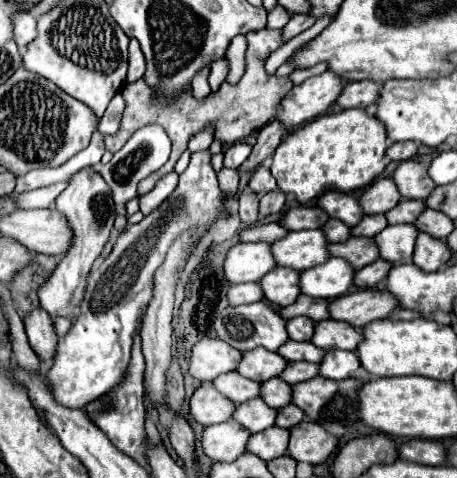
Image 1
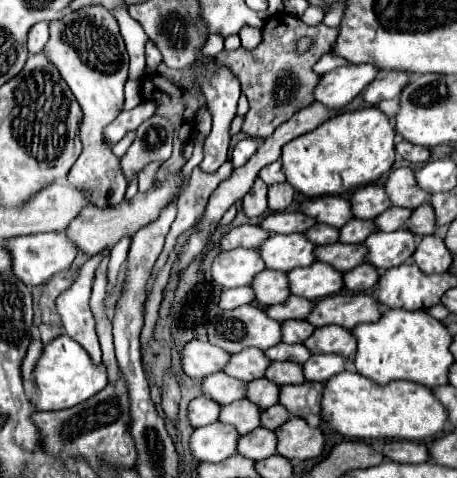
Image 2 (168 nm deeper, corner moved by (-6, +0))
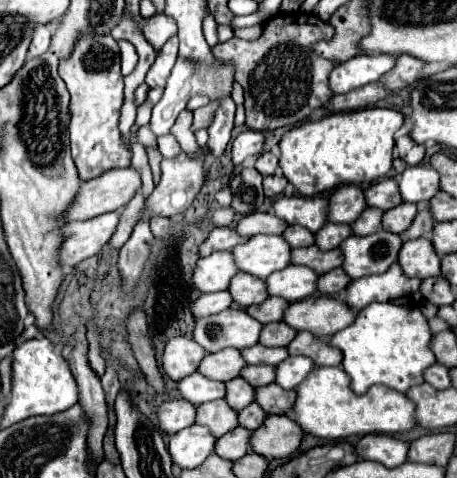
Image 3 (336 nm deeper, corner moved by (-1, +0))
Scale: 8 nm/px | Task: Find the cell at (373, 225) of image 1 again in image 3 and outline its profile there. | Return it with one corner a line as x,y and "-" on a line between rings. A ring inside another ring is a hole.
330,222
316,232
316,246
320,250
332,250
332,248
338,248
348,236
352,236
352,228
348,224

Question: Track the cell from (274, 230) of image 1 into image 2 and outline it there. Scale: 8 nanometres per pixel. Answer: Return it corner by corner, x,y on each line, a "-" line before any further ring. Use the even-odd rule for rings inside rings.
237,226
233,230
229,230
221,240
219,240
219,248
221,250
233,250
233,248
259,248
259,244
263,244
263,240
267,240
269,232
263,232
263,228
259,226

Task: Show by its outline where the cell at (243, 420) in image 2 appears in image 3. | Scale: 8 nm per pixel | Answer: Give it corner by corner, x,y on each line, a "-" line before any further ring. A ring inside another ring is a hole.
214,400
198,406
196,424
204,424
210,428
210,432
218,438
230,432
232,428
238,428
238,412
234,412
226,400

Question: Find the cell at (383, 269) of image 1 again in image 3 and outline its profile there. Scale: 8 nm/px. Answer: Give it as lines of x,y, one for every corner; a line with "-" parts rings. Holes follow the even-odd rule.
334,268
318,278
318,292
322,294
340,294
346,290
346,284
350,284
350,276
342,268

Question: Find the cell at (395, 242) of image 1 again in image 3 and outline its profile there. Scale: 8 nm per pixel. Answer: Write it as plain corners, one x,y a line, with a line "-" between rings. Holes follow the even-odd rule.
386,230
370,236
350,236
340,244
344,252
342,268
352,280
370,274
382,274
398,260
402,244
404,242
400,234

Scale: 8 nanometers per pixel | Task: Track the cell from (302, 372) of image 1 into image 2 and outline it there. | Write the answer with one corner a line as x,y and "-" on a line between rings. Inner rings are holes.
271,362
265,370
265,378
275,382
277,386
283,384
303,384
303,368
295,362

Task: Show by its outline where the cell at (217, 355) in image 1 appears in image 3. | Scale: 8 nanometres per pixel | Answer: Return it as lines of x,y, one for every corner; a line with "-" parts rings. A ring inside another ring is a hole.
174,336
168,340
164,354
162,354
162,368
172,380
182,380
196,372
198,364
206,356
206,350
196,344
192,338
186,336

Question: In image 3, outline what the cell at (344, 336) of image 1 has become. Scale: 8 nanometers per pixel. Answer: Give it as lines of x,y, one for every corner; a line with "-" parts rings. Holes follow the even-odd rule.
298,332
298,336
288,344
288,352
292,356
308,356
318,366
340,366
342,352
338,348
330,348
328,340
320,340
312,332

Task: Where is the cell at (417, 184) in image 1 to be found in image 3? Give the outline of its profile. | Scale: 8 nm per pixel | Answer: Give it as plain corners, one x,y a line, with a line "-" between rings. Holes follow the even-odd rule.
384,178
382,182
374,182
364,190
364,194
368,206
376,206
382,210
390,210
402,202
402,196
398,196
396,178

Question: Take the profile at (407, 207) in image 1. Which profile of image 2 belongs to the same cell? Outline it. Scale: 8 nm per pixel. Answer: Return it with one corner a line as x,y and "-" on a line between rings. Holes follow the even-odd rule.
391,206
381,216
377,216
373,222
375,222
377,230
381,230
381,232
395,232
395,230
399,230
403,226
407,216
411,216
411,210

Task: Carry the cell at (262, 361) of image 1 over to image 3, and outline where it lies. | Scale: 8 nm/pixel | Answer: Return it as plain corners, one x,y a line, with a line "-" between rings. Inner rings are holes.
226,348
226,350
214,352
214,354
206,354
198,366
198,372
204,374
206,378
226,382
226,380
238,378
244,366
246,366
246,362
242,360
240,350

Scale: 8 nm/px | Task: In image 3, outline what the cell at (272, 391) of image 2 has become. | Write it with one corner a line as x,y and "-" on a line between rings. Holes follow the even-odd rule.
234,378
234,380
226,382
226,402
234,410
242,410
242,408
250,406
254,402
254,392
256,392
256,388
250,386
246,380

